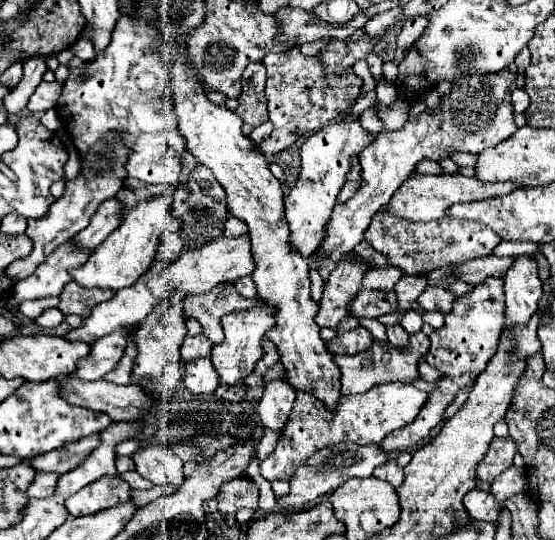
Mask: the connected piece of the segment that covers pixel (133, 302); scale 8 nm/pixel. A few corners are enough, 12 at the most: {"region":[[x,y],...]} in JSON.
{"region":[[249,236],[155,260],[67,340],[139,326],[175,290],[205,294],[255,270]]}

